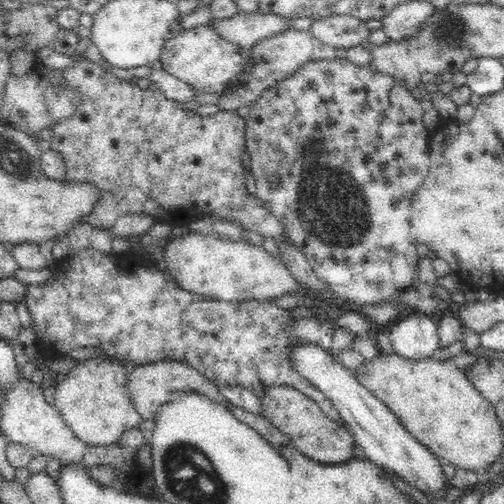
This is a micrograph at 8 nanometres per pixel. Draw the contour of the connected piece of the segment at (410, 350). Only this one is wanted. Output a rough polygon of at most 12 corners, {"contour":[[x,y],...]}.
{"contour":[[408,312],[388,332],[392,352],[415,361],[439,348],[438,324]]}

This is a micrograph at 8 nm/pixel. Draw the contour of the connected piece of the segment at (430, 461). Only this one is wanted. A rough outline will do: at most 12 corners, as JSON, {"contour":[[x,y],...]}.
{"contour":[[316,343],[290,351],[364,458],[422,492],[450,490],[440,458]]}

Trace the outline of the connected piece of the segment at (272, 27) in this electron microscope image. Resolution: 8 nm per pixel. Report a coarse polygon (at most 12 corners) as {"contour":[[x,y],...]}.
{"contour":[[238,12],[209,24],[249,50],[292,29],[292,18]]}

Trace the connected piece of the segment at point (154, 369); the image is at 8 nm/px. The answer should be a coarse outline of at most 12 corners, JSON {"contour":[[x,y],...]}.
{"contour":[[180,361],[135,366],[134,408],[154,420],[173,392],[199,393],[225,408],[220,387]]}

